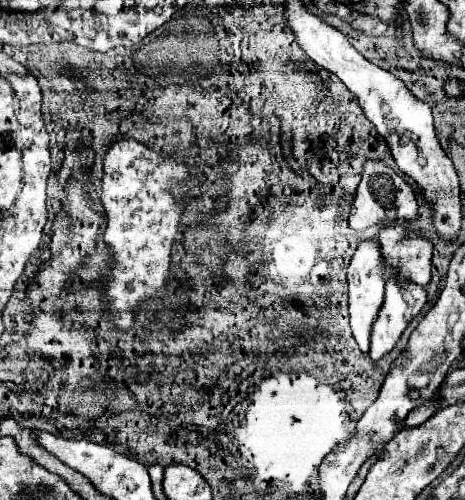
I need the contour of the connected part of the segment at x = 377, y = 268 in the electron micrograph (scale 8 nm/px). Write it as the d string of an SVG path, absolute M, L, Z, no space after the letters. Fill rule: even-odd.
M362 242L358 250L354 252L350 266L348 266L348 298L350 298L350 326L354 340L362 354L370 352L370 330L374 326L374 318L378 318L378 310L382 308L382 298L384 298L384 282L386 282L386 272L382 268L382 256L380 256L380 246L378 242Z

